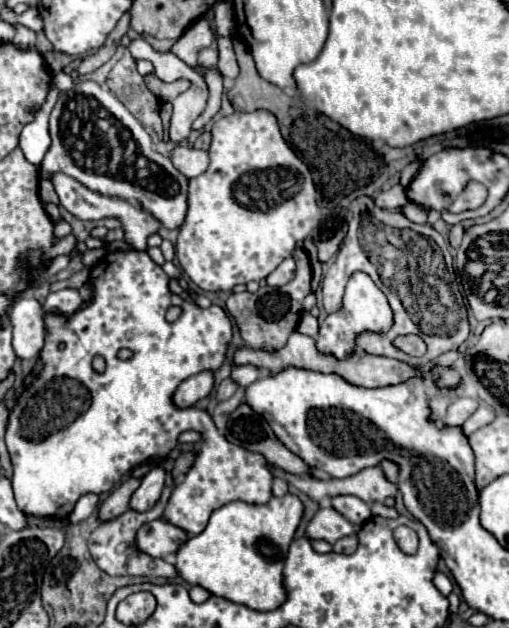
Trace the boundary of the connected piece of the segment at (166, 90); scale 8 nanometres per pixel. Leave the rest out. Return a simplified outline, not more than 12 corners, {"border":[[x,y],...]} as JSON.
{"border":[[154,74],[144,76],[160,100],[174,100],[190,88],[190,82],[178,80],[182,86],[158,80]]}

